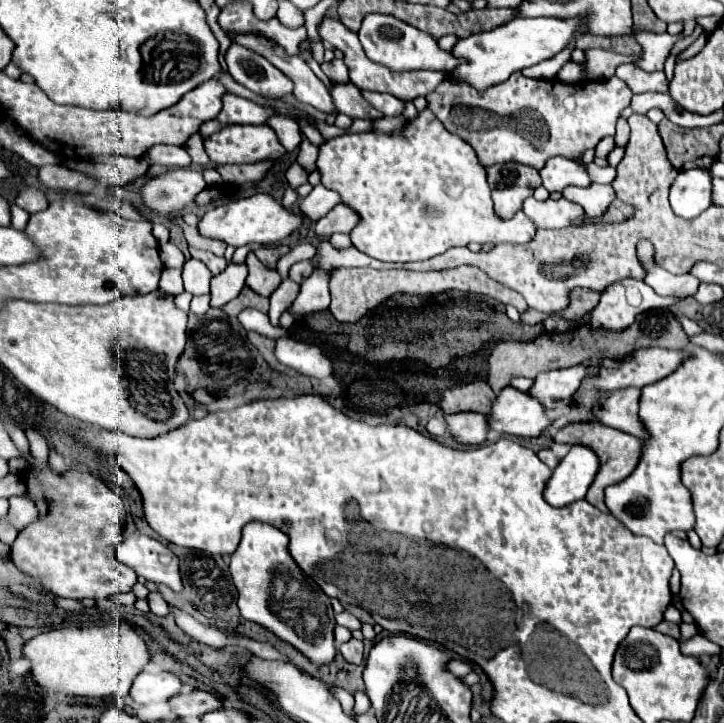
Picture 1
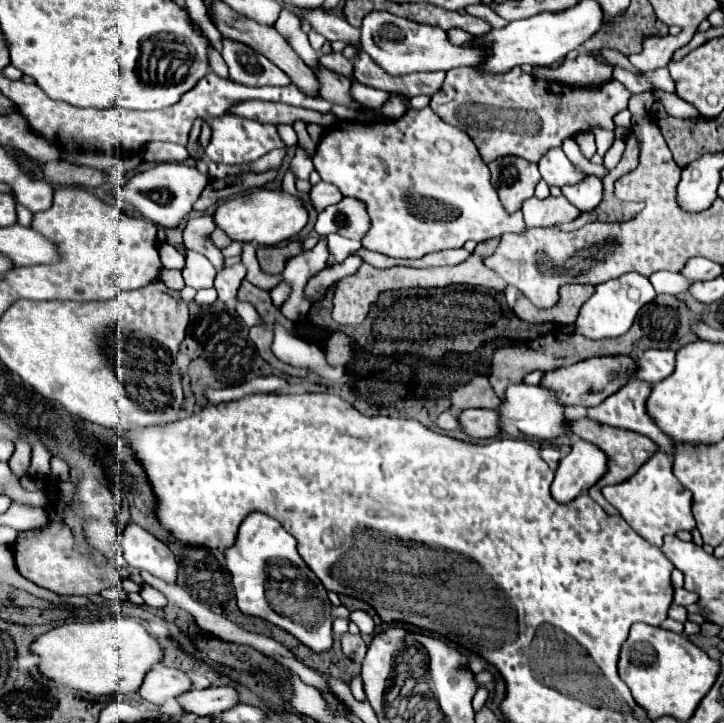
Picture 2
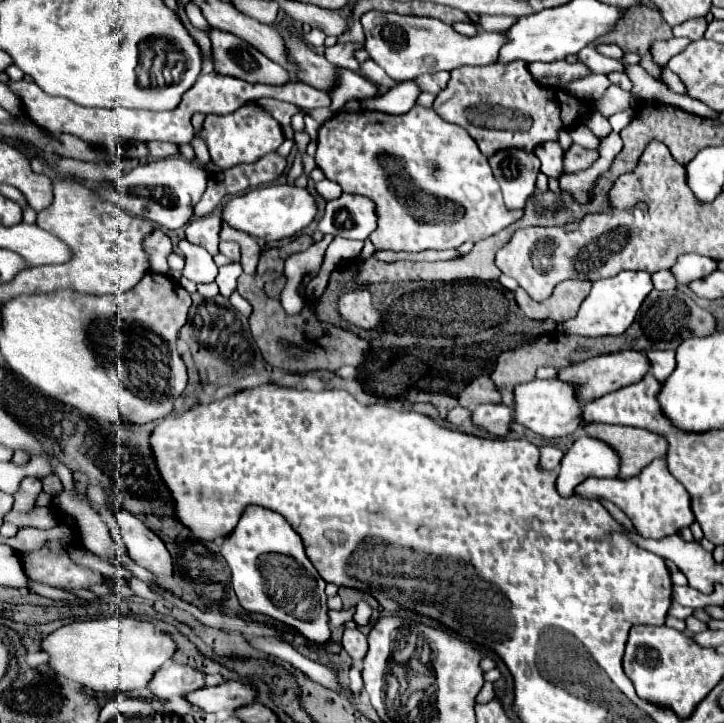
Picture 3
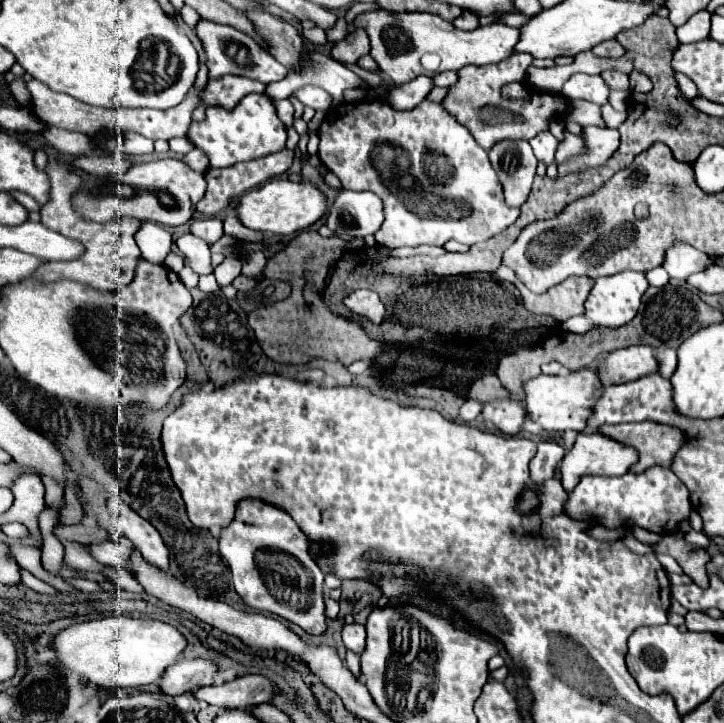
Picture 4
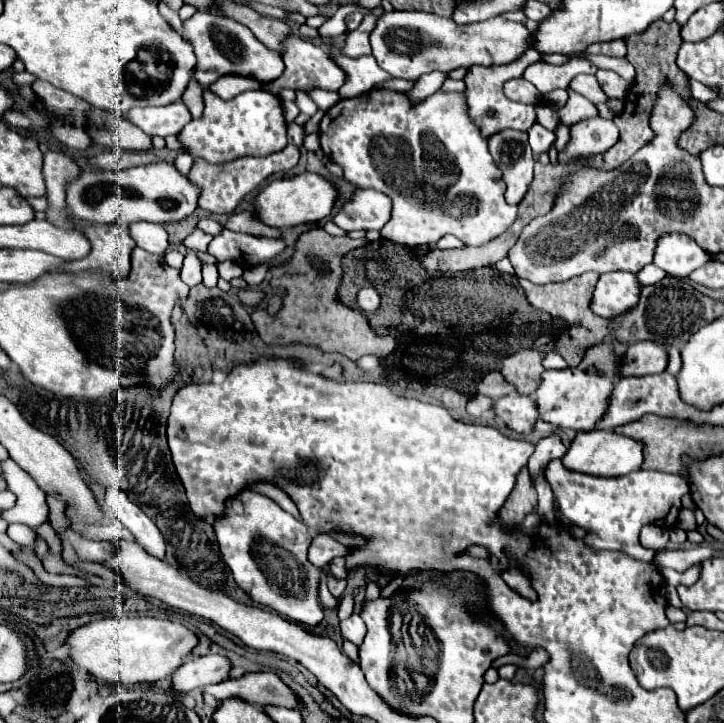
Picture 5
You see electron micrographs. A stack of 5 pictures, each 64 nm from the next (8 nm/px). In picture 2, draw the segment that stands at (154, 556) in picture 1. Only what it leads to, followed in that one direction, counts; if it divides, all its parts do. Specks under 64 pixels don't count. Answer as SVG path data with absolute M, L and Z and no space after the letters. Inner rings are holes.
M128 524L122 532L120 546L124 550L124 558L132 568L146 570L164 582L176 582L176 560L170 548L154 538L150 532L140 528L138 524Z

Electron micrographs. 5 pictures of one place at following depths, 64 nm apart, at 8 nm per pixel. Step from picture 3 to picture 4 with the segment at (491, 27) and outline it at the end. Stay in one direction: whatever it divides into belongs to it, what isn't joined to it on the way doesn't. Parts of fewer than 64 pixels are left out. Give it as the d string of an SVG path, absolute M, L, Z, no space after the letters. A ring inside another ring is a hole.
M514 13L514 14L503 15L499 19L497 19L496 22L502 22L502 24L506 24L507 26L520 28L527 21L528 21L528 18L524 16L523 14Z

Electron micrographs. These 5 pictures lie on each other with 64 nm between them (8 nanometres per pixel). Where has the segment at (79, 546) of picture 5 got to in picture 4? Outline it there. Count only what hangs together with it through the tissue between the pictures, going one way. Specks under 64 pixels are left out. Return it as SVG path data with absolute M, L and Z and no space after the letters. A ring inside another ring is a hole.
M116 540L92 544L92 546L88 546L88 552L100 564L108 564L108 566L116 566L116 568L128 568L130 552L128 552L128 548L124 548L124 544L120 544Z

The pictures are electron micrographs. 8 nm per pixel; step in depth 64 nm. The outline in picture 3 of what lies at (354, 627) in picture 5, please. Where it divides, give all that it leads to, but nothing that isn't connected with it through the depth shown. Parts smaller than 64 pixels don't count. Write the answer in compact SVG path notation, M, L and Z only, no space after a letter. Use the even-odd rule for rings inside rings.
M346 628L346 630L344 630L344 636L342 636L342 648L350 654L352 662L354 662L356 666L360 666L360 664L362 664L362 658L366 656L366 650L368 650L366 636L364 636L358 628L354 628L354 630Z

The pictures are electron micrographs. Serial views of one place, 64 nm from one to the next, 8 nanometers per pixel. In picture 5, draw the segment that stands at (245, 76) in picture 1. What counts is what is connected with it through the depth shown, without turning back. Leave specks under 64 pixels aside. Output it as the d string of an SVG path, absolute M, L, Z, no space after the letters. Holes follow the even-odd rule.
M196 12L192 18L184 22L184 40L188 40L196 52L196 68L192 68L192 78L202 84L210 86L214 80L218 80L222 74L240 74L240 76L252 76L260 82L272 82L282 76L284 62L282 56L276 50L266 48L250 28L244 24L216 16L210 12Z

